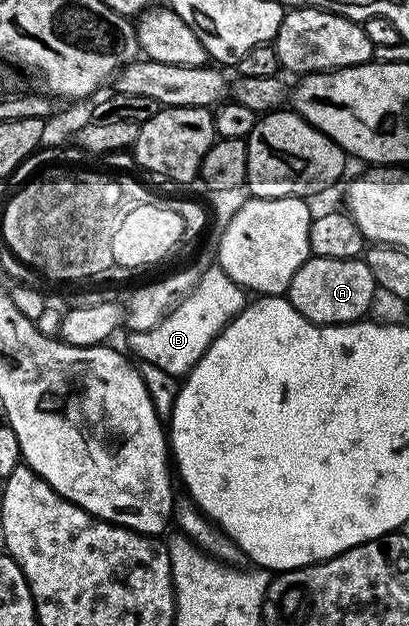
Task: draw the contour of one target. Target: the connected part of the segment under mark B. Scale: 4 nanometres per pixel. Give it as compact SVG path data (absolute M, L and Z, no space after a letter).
M217 264L208 265L203 269L196 288L178 305L156 328L148 328L148 332L133 332L130 337L129 353L139 363L147 362L162 368L164 372L175 376L185 376L197 364L200 356L208 352L212 340L222 333L222 329L231 322L243 306L247 305L248 294L242 287L237 286Z

